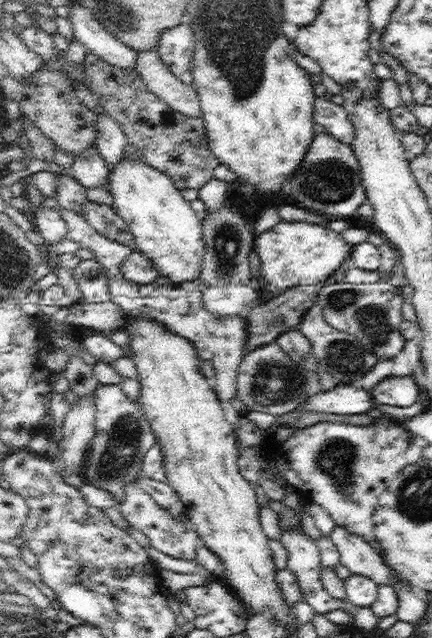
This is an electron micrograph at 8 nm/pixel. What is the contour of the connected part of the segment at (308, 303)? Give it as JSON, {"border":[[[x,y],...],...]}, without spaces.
{"border":[[[351,257],[327,282],[317,284],[316,286],[298,286],[287,292],[279,293],[271,301],[263,303],[261,306],[251,309],[247,313],[249,321],[249,338],[247,341],[247,350],[245,355],[250,355],[264,344],[271,344],[278,341],[283,333],[288,333],[296,326],[300,326],[304,321],[304,316],[318,303],[321,291],[328,285],[343,282],[346,279],[346,273],[354,266],[354,257]]]}

